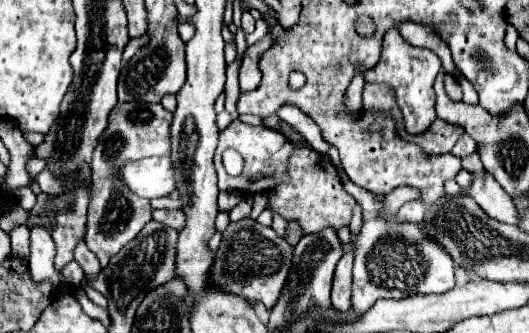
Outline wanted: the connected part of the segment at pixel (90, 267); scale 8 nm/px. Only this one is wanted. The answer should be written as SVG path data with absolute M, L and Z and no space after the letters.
M81 241L81 243L75 247L73 257L75 257L75 261L83 267L83 271L85 271L85 275L87 275L87 277L95 277L95 275L101 271L101 267L99 267L99 261L97 261L95 253L91 253L91 251L87 249L85 241Z

